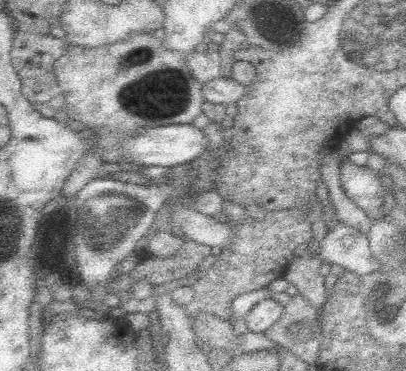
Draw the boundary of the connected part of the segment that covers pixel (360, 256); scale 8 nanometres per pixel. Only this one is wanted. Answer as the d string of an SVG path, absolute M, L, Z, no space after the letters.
M340 222L323 238L316 255L360 276L380 268L380 261L370 249L367 234Z

